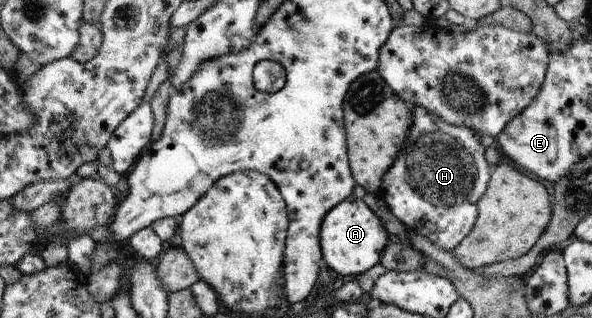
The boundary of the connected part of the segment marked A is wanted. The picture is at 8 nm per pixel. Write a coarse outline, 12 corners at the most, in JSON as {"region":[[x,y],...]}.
{"region":[[355,197],[321,227],[329,269],[371,274],[390,241]]}

